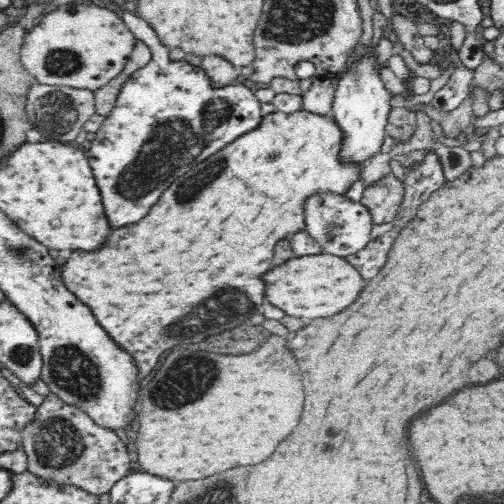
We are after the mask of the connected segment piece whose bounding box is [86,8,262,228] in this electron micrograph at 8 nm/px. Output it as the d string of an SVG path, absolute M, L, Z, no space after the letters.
M132 8L124 10L123 21L151 52L148 64L126 78L119 92L115 107L104 119L96 137L88 150L90 166L96 174L104 208L108 212L112 226L124 226L138 222L148 214L148 210L160 200L162 192L170 188L180 175L208 160L211 154L222 146L230 144L240 134L258 126L262 114L257 96L244 84L228 85L219 89L210 87L210 81L202 67L192 67L184 60L174 62L169 59L169 50L163 47L152 27L142 18L133 14Z

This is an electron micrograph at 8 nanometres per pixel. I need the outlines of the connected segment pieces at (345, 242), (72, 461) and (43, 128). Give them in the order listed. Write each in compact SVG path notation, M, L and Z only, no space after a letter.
M330 193L313 196L309 200L306 204L306 230L312 234L312 238L318 240L324 252L334 256L350 256L354 252L360 252L370 242L372 218L361 203Z
M51 392L44 399L44 403L39 406L38 420L34 420L21 430L22 450L27 454L29 460L27 472L36 477L44 478L53 485L76 487L96 496L109 492L108 490L111 490L116 482L129 474L130 458L124 442L114 431L94 425L94 422L90 421L90 417L87 417L80 409L63 404Z
M33 84L27 92L25 106L27 115L33 128L48 141L58 140L69 143L83 130L84 123L95 113L93 92L66 86L52 86L47 84Z

